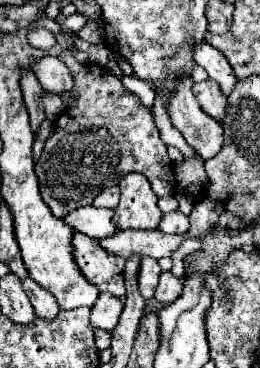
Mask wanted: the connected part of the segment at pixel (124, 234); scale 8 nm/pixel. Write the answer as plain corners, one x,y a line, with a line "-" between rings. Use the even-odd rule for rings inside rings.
121,230
119,234
99,240
99,244
111,252
119,254
123,258
129,258
131,254
151,256
151,258
163,258
171,256
181,246
183,238
167,236
161,230

